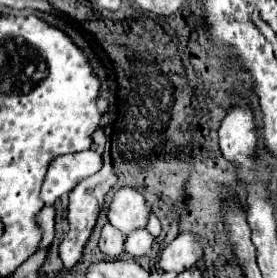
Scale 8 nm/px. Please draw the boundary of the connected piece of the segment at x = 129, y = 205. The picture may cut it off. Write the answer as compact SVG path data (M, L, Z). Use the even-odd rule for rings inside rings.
M122 187L114 193L108 209L108 221L118 231L128 235L134 229L146 227L146 219L148 219L148 207L144 203L144 197L136 189Z

